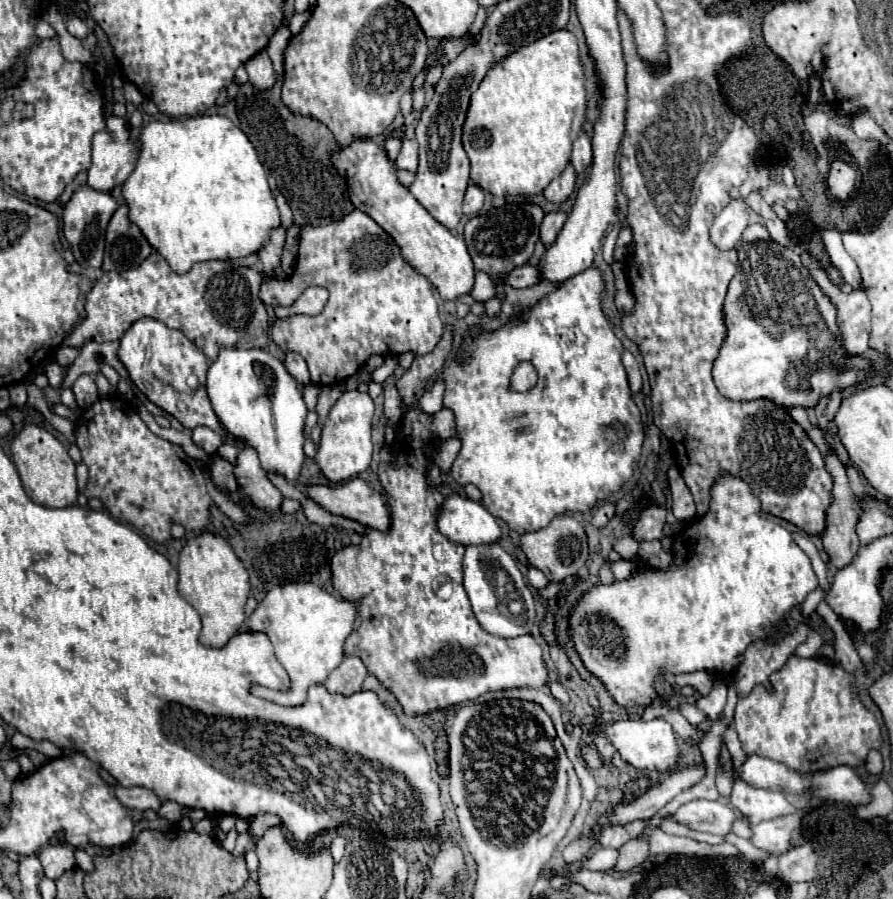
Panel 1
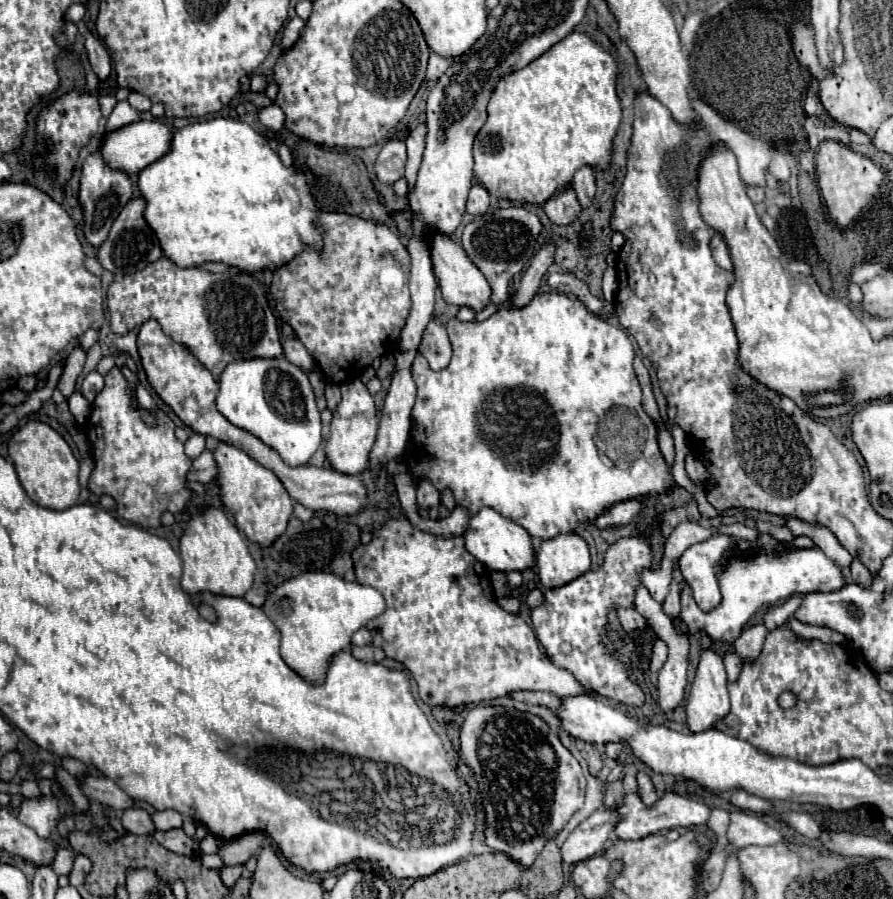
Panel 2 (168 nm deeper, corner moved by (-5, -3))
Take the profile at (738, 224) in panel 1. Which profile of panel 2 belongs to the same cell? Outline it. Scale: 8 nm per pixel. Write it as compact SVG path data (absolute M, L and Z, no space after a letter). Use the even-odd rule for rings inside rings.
M716 232L716 234L714 234L714 238L712 238L712 242L710 242L710 248L712 248L712 256L714 256L714 260L716 260L722 268L732 270L730 250L728 250L728 244L724 242L724 238L722 238L722 234L720 234L720 232Z

